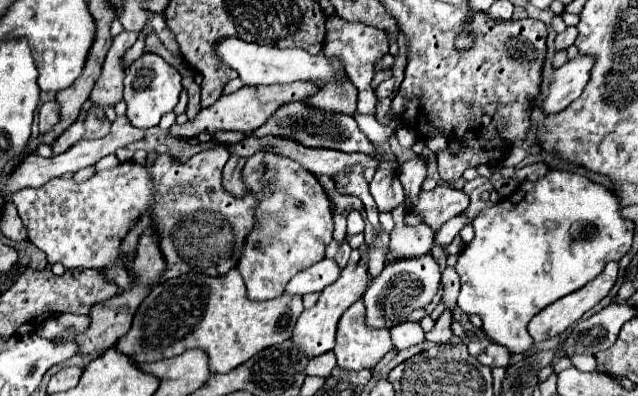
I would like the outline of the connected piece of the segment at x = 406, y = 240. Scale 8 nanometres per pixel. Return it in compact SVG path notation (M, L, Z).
M401 204L391 212L395 226L390 232L388 260L396 260L396 256L412 258L412 256L428 254L434 244L434 230L426 222L420 222L416 226L404 226L401 213L405 213L405 209L405 204Z

